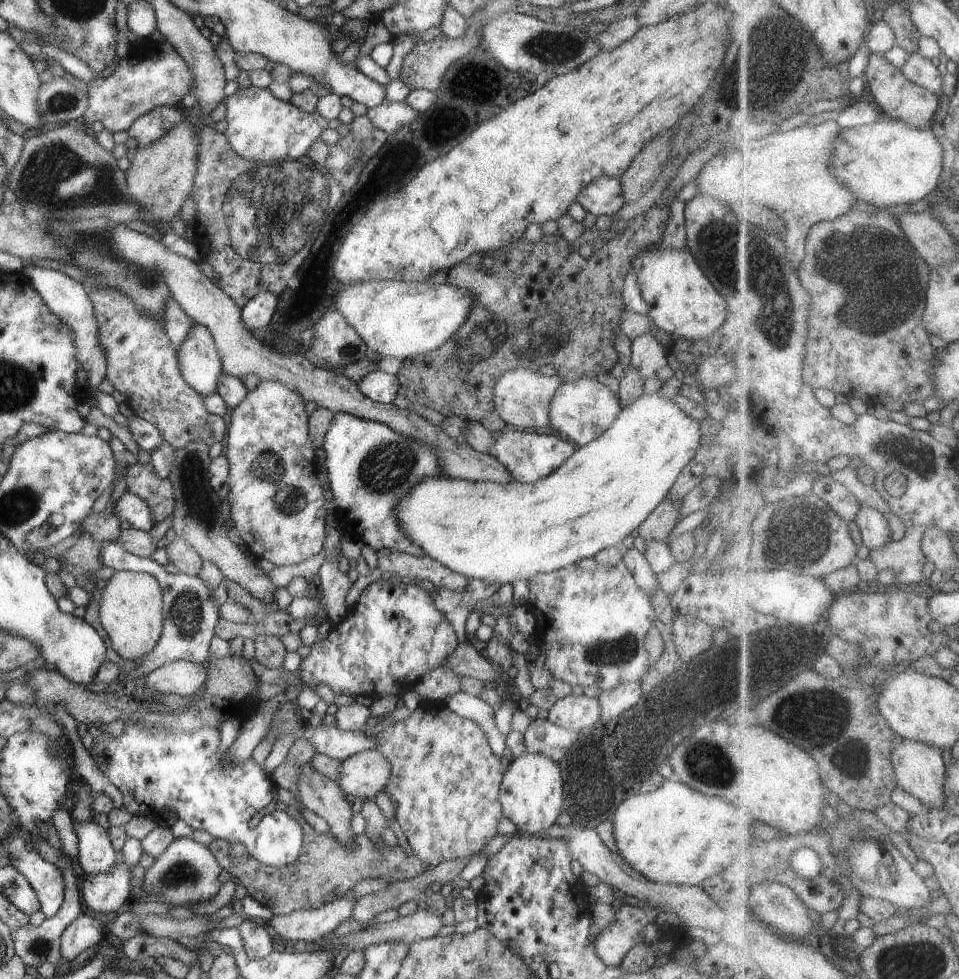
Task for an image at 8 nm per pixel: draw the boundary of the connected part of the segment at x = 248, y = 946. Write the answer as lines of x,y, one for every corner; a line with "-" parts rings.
250,919
237,926
243,942
244,952
250,960
258,960
268,956
272,949
272,932
269,927
256,919

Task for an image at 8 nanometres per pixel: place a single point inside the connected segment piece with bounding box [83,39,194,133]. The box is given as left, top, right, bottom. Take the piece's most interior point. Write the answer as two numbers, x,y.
152,74

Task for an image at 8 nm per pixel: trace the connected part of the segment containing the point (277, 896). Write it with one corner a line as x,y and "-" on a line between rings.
300,818
300,820
302,820
300,826
302,826
302,832
304,832
304,844
302,844
300,856
292,864
284,864
281,867
262,864
254,856
251,856
244,844
231,843
222,839
214,839
208,846
221,868
227,870
234,878
238,878
240,884
246,888
248,896
270,908
274,915
287,915
290,912
296,912
296,910
320,908
336,900
336,898
342,898
348,890
352,890
356,884
361,883
364,879
382,878
382,880
386,880
388,883
392,881
404,881
414,878
414,876
420,876
420,874
424,874
429,869
428,864
424,864
419,856
416,856
414,853
406,854
400,845
396,846
396,848
391,848
385,844
378,844
376,846
376,844
372,844
368,840
366,834
362,834
354,838
356,844
352,844
350,848
346,848
330,832
318,833
312,825
304,822
304,818

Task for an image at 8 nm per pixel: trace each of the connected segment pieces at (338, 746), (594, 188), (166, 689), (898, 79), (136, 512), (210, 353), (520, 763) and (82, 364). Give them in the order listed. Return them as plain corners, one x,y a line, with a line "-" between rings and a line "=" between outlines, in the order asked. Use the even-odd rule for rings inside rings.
329,722
314,728
304,723
302,736
314,746
318,754
324,754
336,760
346,760
366,750
376,750
376,736
368,737
361,730
344,731
=
601,176
584,186
576,202
594,216
613,216
624,206
622,184
619,177
=
172,660
145,676
145,686
163,694
175,694
182,698
196,696
208,680
208,664
196,664
192,660
=
872,53
870,62
865,73
866,85
870,88
871,94
877,103
892,118
902,119
911,125
924,130
930,130
938,118
939,111
942,110
942,99
938,92
925,86
916,84
910,80
903,69
892,64
891,60
884,53
=
128,491
116,501
113,513
118,516
118,520
126,520
131,527
147,533
157,525
148,504
139,496
=
192,320
186,338
176,350
176,358
180,374
190,388
202,396
217,392
218,378
224,370
214,339
206,326
=
524,753
510,762
500,785
498,800
504,818
516,826
518,833
539,835
550,828
558,815
563,812
564,783
560,766
548,756
536,753
=
33,264
23,266
19,275
26,279
36,292
39,292
40,298
46,303
52,314
56,314
60,320
64,321
64,324
68,324
68,328
72,328
72,334
76,336
76,360
78,360
79,368
82,368
88,376
87,384
91,389
91,394
98,392
98,386
105,378
106,360
104,360
104,350
98,344
100,330
98,330
94,304
88,298
83,283
79,283
61,271

